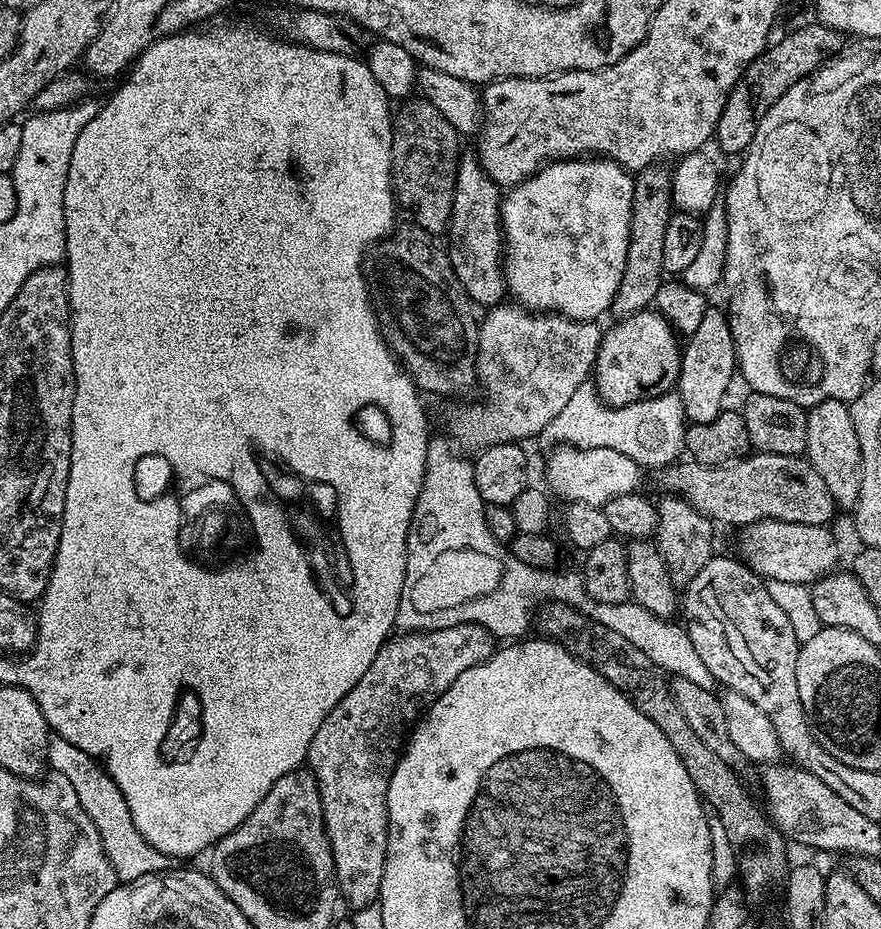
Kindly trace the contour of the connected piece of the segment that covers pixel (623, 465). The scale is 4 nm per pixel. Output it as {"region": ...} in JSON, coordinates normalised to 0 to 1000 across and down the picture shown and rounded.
{"region":[[[637,478],[628,481],[625,485],[622,491],[621,524],[628,531],[631,529],[640,540],[655,538],[670,540],[670,545],[684,545],[692,536],[701,536],[701,532],[715,532],[728,524],[728,501],[711,493],[711,489],[701,489],[701,484],[649,482],[645,478]]]}

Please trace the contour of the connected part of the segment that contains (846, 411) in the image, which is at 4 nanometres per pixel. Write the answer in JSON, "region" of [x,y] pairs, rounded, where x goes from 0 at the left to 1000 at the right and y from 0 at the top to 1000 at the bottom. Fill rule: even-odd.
{"region":[[[939,431],[916,440],[915,494],[938,519],[938,527],[947,536],[950,548],[970,548],[978,527],[978,484],[974,480],[974,467],[969,467],[966,438],[956,431]]]}

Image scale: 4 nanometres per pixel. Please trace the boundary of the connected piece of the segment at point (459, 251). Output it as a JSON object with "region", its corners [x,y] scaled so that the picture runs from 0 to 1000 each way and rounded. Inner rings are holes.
{"region":[[[523,171],[519,179],[514,224],[511,226],[506,270],[511,286],[515,286],[518,305],[526,308],[537,328],[553,334],[573,322],[570,264],[572,252],[568,244],[569,203],[547,183],[544,172]]]}

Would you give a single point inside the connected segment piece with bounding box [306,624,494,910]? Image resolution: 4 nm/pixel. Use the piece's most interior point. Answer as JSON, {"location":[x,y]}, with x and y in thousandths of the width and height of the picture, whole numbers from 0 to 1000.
{"location":[401,813]}

